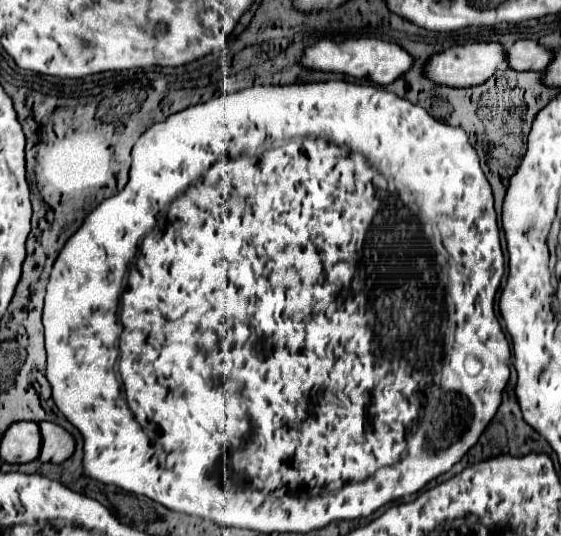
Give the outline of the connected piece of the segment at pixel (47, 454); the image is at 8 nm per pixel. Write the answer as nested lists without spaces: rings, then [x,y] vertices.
[[[38,422],[42,436],[42,450],[38,460],[50,464],[62,464],[74,454],[74,438],[58,424]]]

